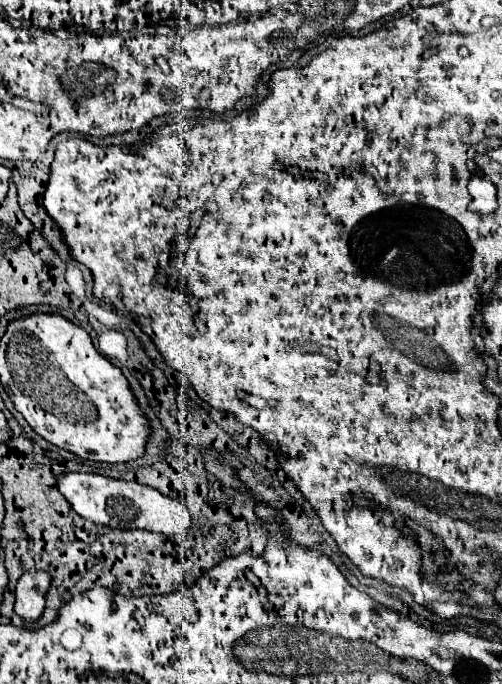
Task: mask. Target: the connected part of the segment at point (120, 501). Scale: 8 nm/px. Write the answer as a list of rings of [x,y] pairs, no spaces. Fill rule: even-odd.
[[[70,472],[58,476],[58,490],[64,494],[64,498],[72,504],[72,508],[82,518],[92,518],[92,522],[98,526],[110,526],[120,530],[142,528],[142,530],[174,536],[174,534],[186,534],[192,524],[190,512],[182,502],[136,482],[112,480],[100,474]]]

